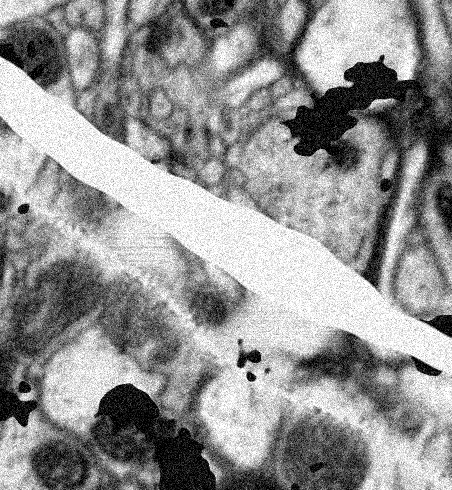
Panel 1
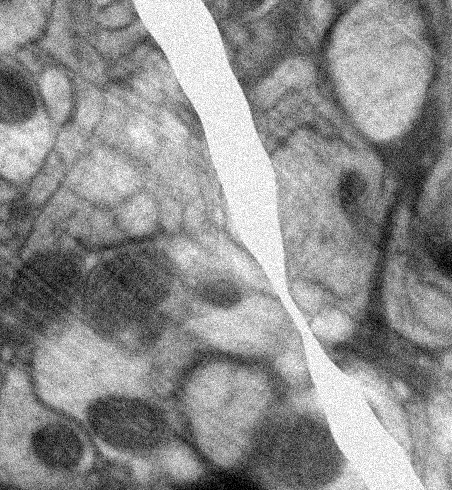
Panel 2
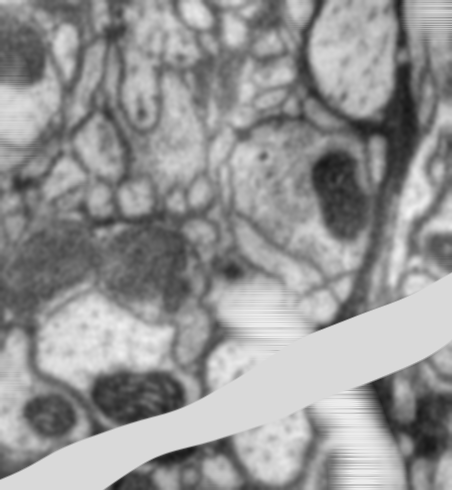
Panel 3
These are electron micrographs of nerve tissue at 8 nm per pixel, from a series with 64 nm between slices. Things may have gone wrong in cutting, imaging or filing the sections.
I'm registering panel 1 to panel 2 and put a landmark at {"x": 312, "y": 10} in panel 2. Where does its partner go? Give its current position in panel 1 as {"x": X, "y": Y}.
{"x": 287, "y": 12}

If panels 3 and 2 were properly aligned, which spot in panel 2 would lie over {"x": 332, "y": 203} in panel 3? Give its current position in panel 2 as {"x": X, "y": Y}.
{"x": 353, "y": 226}

